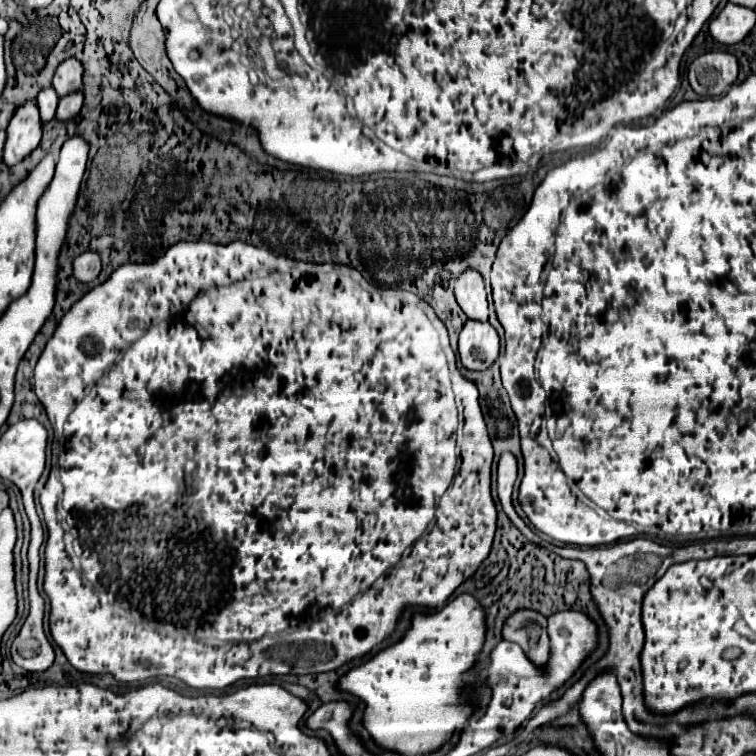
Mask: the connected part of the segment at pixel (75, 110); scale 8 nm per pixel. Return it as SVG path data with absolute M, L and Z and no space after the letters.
M81 91L63 97L63 99L59 101L59 107L57 107L57 119L59 119L59 121L75 119L75 117L79 115L81 105L83 105L83 93L81 93Z

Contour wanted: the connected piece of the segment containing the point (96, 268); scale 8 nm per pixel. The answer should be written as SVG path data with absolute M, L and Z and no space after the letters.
M81 253L73 261L73 277L81 283L91 283L101 271L101 259L97 253Z

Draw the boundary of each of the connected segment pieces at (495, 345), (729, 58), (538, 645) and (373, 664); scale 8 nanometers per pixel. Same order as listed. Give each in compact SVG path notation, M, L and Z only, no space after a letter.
M467 319L459 333L459 357L467 369L483 371L499 355L499 335L489 321Z
M709 51L689 65L689 83L701 97L717 97L729 91L737 79L737 59L727 51Z
M517 609L505 619L503 639L521 645L521 649L537 665L545 665L549 659L549 637L545 631L547 617L533 609Z
M459 595L441 611L415 615L411 629L399 643L383 649L365 665L351 669L341 677L339 687L367 703L363 723L379 745L405 755L431 753L455 729L465 725L473 711L465 705L461 683L481 651L483 639L485 613L481 605L471 595Z

